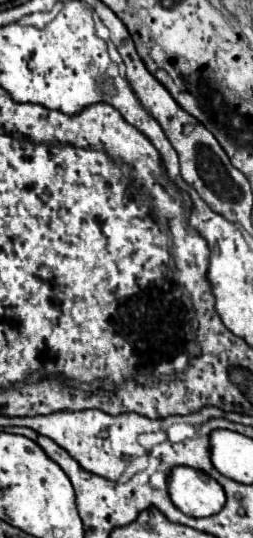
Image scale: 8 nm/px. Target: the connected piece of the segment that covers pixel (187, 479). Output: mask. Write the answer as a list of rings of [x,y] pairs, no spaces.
[[[177,466],[169,474],[169,496],[187,516],[205,518],[223,510],[225,492],[209,474],[189,466]]]

